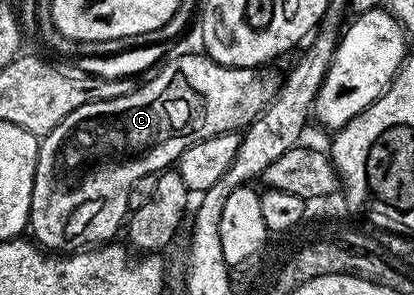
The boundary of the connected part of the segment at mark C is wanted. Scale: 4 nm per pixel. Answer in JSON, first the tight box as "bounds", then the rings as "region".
{"bounds":[28,52,283,252],"region":[[[204,52],[181,54],[142,86],[134,85],[127,96],[75,108],[67,120],[40,139],[37,147],[28,224],[32,241],[49,252],[80,252],[112,243],[117,229],[126,225],[130,213],[129,190],[135,180],[172,167],[181,153],[196,142],[229,131],[244,131],[276,100],[283,78],[269,69],[273,68],[224,66]]]}

